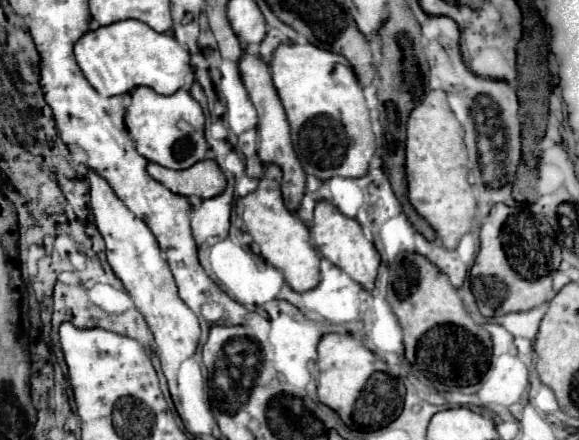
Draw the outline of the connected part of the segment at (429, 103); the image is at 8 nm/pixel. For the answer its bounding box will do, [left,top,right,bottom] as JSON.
[406,91,476,249]

